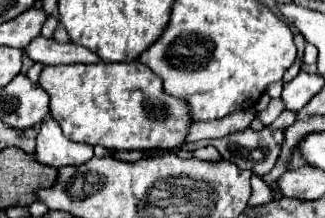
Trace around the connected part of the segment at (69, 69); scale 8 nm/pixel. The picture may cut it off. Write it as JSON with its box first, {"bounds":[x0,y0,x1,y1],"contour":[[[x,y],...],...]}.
{"bounds":[38,62,192,150],"contour":[[[120,62],[120,64],[66,64],[66,66],[44,66],[38,84],[50,96],[50,114],[60,124],[66,138],[74,142],[86,142],[90,146],[104,146],[108,150],[166,150],[180,146],[192,124],[186,102],[162,94],[160,78],[148,70],[142,62]]]}

